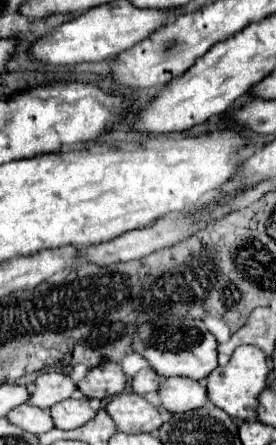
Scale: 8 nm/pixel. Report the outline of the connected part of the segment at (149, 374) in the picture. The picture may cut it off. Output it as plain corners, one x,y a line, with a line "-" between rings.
144,368
144,370
140,370
140,372
132,378
132,390
134,390
136,394
158,392
158,388
160,388
160,380
162,380
162,376
160,376
156,370
152,370
152,368

